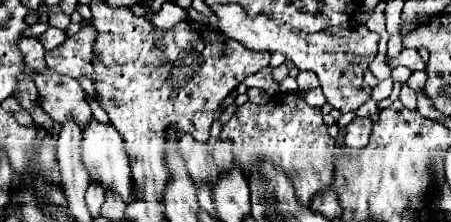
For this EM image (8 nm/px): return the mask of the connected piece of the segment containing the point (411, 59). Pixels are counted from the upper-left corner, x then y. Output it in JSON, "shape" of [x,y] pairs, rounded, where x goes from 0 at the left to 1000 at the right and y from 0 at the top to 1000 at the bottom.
{"shape":[[[891,216],[887,252],[865,279],[865,306],[874,306],[874,297],[900,297],[909,315],[940,315],[940,270],[936,270],[936,252],[931,252],[927,225]]]}

